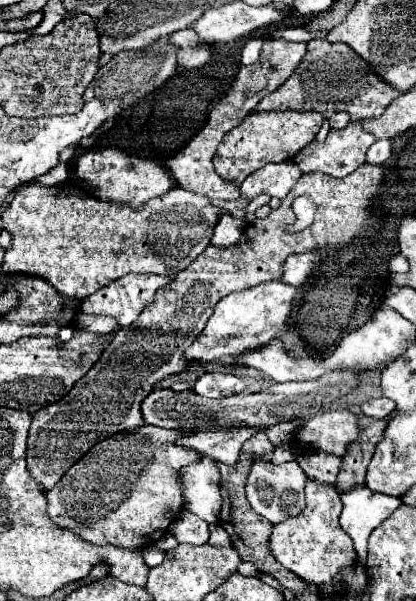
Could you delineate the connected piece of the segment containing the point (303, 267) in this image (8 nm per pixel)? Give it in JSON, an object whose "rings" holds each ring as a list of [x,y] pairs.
{"rings":[[[313,252],[289,256],[287,262],[283,264],[283,278],[281,280],[291,286],[301,286],[319,262],[321,262],[321,254],[313,254]]]}

